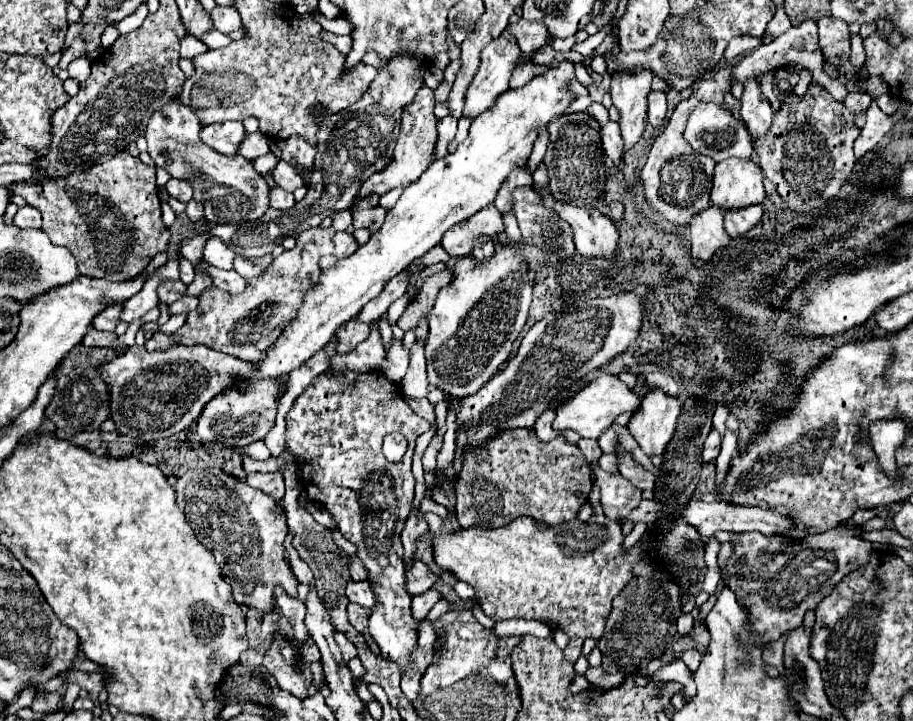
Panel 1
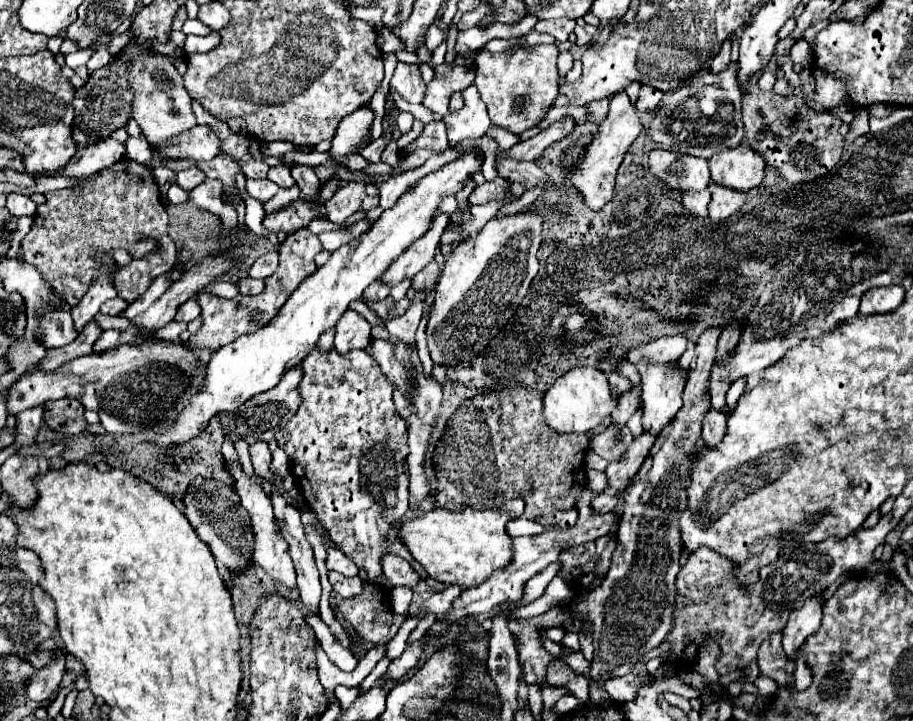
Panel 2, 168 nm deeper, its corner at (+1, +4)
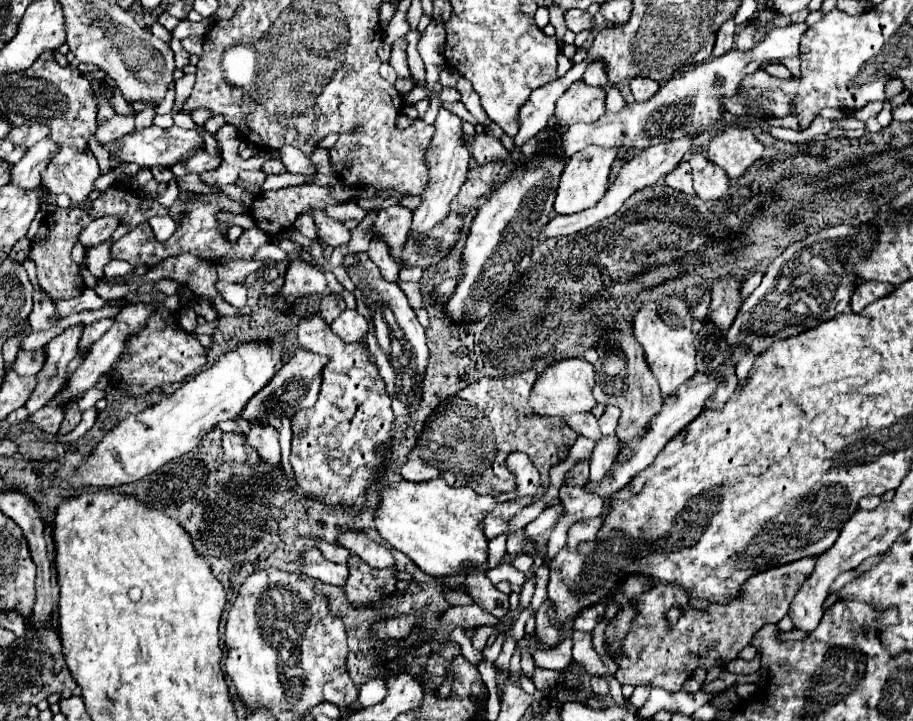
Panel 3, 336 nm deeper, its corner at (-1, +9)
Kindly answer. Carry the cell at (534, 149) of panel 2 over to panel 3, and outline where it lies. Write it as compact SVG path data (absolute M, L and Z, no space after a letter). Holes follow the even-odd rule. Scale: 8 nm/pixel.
M578 80L556 102L554 120L564 126L578 122L594 122L606 112L604 96L606 92L602 88L592 88Z

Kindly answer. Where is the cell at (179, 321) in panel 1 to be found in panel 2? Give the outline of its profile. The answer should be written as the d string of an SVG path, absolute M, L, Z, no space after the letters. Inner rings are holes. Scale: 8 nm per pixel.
M190 299L186 301L186 305L180 305L178 313L176 313L176 321L184 321L184 323L192 323L194 319L200 317L200 305L196 299Z

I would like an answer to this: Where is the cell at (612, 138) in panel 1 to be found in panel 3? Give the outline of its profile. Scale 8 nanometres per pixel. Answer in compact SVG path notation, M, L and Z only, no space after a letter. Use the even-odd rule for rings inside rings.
M592 60L592 64L588 64L588 68L586 68L586 72L584 72L582 78L586 80L588 86L600 86L600 88L604 88L606 82L608 82L608 78L604 74L604 62L602 60Z

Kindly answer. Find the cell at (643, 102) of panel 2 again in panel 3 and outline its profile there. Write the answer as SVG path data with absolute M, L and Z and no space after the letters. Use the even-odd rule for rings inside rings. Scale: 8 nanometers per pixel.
M640 78L640 80L630 80L630 90L636 98L636 102L644 102L644 100L650 100L656 92L658 92L660 84L654 82L654 80L648 80L648 78Z

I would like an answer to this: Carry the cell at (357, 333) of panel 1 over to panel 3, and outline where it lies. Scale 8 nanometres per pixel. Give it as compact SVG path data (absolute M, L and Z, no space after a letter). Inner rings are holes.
M346 308L338 318L334 318L330 328L346 344L360 342L366 336L366 318L358 310Z

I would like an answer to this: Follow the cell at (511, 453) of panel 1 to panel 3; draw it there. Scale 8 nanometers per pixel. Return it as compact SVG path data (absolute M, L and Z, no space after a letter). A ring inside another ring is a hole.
M536 370L504 378L482 378L446 398L424 422L418 442L408 454L408 462L400 466L402 478L426 482L444 472L444 480L452 486L470 486L476 494L496 496L516 488L514 476L506 470L504 460L508 452L518 450L528 454L540 472L540 484L548 486L548 470L560 462L558 448L572 446L578 436L564 420L556 416L536 416L530 410L528 396L536 378Z

